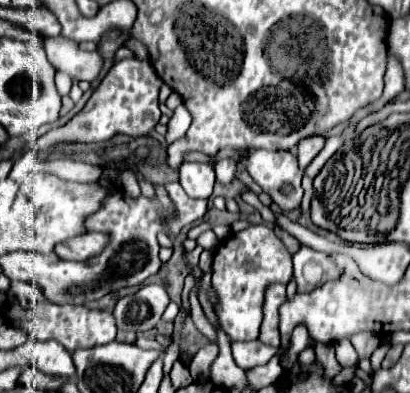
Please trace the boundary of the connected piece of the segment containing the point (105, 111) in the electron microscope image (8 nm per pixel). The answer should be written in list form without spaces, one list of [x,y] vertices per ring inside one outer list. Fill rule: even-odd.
[[[134,56],[124,58],[110,68],[94,90],[94,94],[90,96],[86,106],[70,122],[48,130],[38,140],[28,144],[28,150],[48,152],[52,146],[60,142],[82,142],[82,144],[106,142],[114,134],[124,134],[132,138],[144,137],[160,120],[160,108],[158,108],[160,86],[162,80],[158,82],[158,74],[150,62],[142,62]]]

